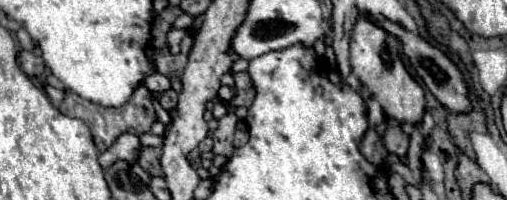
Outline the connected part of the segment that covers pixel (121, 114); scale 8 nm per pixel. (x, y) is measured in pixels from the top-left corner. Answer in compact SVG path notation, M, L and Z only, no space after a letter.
M138 85L138 89L134 89L130 101L126 101L126 105L122 107L102 107L102 105L94 105L92 101L82 101L76 95L70 95L70 91L66 91L66 99L60 105L60 111L72 117L80 117L86 125L90 125L92 137L94 137L94 145L98 147L98 151L106 151L120 133L146 133L150 131L150 125L156 121L156 113L152 107L152 99L150 99L150 91L144 85Z

